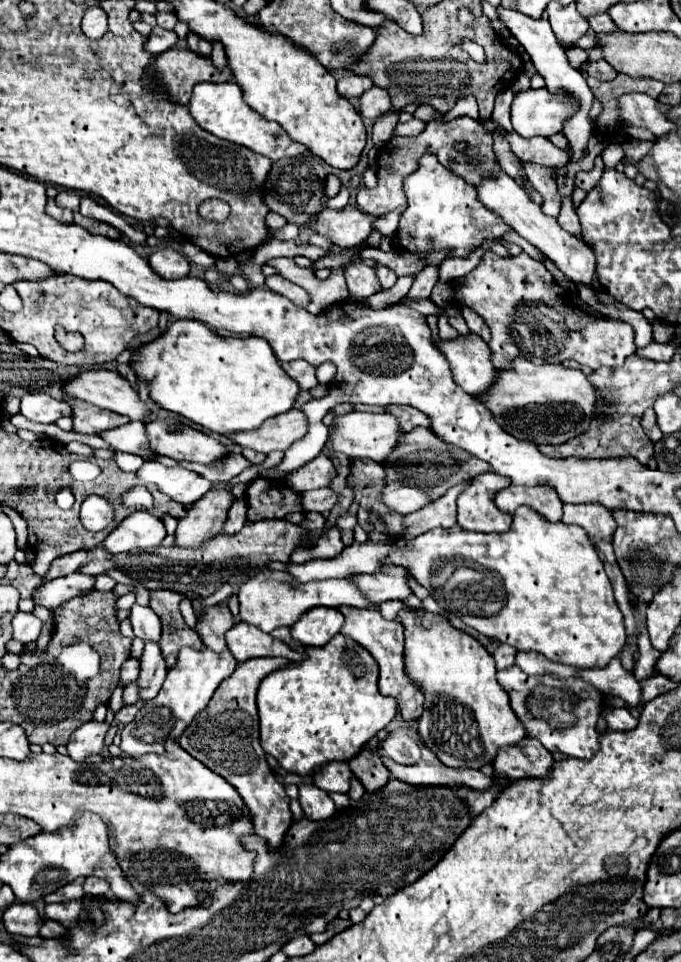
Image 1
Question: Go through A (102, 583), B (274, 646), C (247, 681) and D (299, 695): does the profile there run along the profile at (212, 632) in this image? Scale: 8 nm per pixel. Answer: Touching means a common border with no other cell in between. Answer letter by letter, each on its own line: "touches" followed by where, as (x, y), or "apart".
A: apart
B: touches (226, 631)
C: apart
D: apart

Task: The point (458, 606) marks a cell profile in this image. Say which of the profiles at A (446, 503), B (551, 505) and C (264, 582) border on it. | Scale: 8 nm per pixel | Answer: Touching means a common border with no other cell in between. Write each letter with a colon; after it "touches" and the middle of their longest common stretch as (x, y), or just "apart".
A: touches (428, 531)
B: touches (537, 513)
C: touches (312, 580)

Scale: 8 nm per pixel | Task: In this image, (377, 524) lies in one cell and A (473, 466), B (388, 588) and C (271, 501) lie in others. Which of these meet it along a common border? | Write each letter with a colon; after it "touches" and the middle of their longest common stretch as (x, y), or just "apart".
A: touches (385, 472)
B: apart
C: apart

